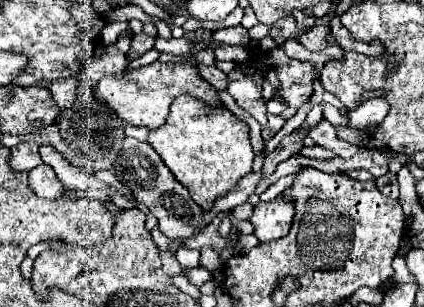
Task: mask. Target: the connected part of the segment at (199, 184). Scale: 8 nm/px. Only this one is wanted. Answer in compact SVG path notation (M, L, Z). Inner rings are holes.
M181 95L175 99L167 123L161 129L153 129L147 141L175 175L175 179L189 189L193 201L203 211L211 211L217 199L225 197L243 175L251 173L255 159L249 143L247 123L237 119L225 107L209 109L191 95Z

